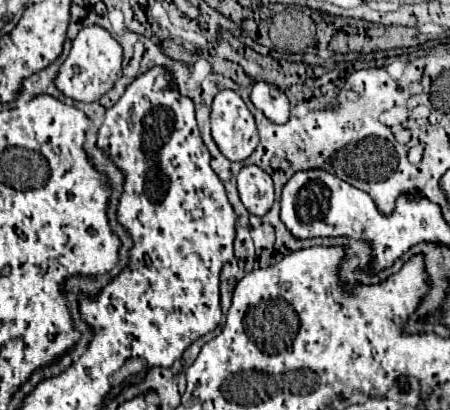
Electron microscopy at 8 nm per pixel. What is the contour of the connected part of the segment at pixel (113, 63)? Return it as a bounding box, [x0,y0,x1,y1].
[55,25,123,103]

